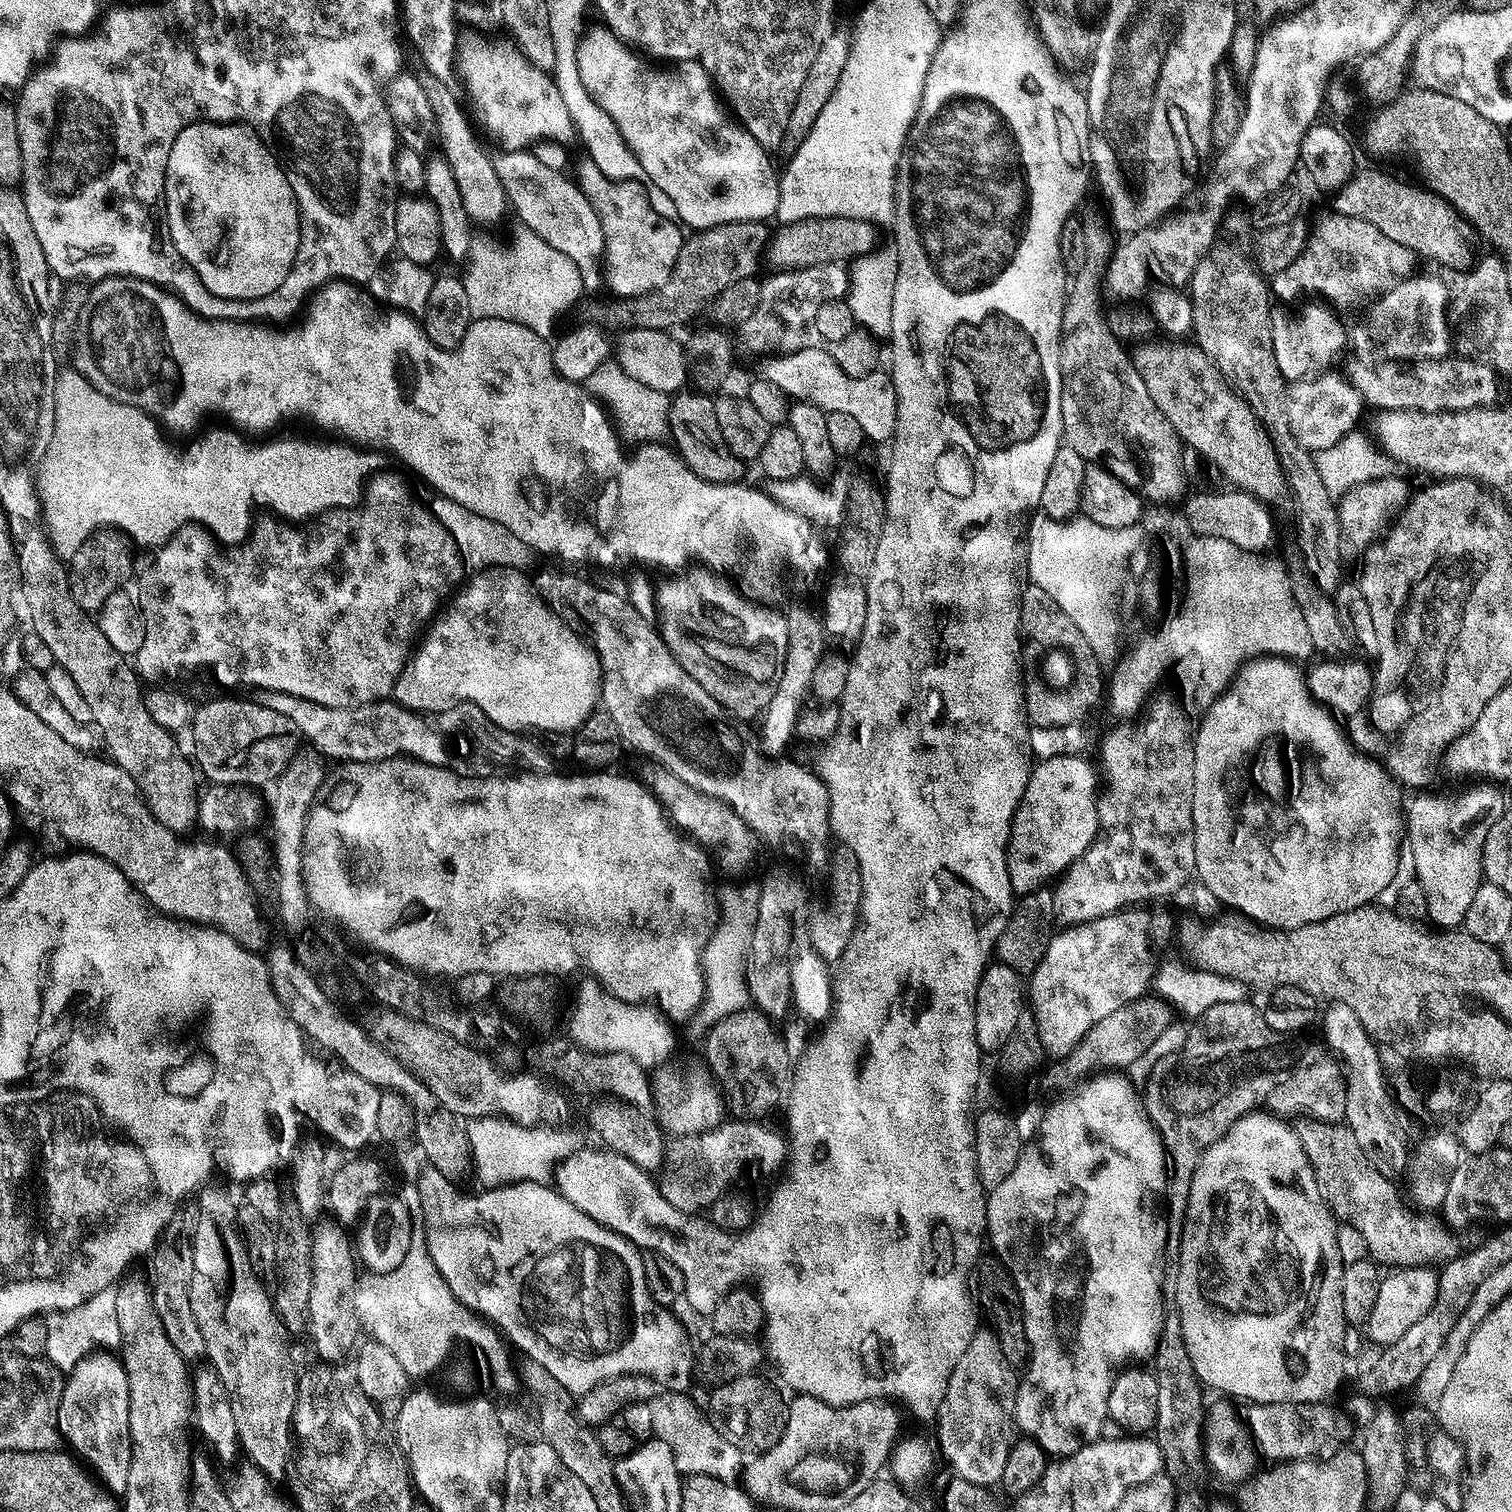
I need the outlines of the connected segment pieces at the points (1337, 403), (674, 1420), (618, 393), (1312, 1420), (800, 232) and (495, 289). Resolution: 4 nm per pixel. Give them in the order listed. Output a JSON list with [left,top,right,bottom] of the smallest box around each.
[[1284,370,1362,453],[651,1391,742,1482],[586,362,670,440],[1246,1402,1354,1462],[766,216,877,272],[462,226,585,338]]

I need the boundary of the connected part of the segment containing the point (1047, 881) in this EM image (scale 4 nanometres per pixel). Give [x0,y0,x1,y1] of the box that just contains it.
[1006,754,1101,897]

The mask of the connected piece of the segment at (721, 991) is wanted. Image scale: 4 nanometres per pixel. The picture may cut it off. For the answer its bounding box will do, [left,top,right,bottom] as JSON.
[698,882,760,1026]

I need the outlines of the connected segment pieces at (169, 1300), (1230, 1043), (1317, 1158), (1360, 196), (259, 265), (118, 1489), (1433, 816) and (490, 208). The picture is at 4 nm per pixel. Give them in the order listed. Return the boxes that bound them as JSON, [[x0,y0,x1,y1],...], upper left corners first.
[[150,1207,205,1358],[1142,999,1298,1266],[1294,1118,1462,1270],[1331,172,1465,264],[165,120,300,300],[56,1350,132,1494],[1406,790,1506,930],[420,74,509,226]]

